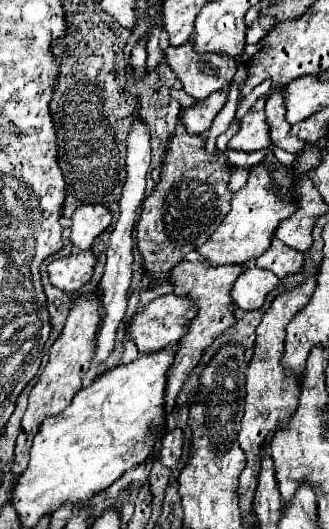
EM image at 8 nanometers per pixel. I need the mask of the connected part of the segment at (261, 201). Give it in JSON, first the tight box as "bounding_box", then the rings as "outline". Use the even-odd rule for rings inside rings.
{"bounding_box":[197,166,295,266],"outline":[[[253,166],[249,170],[249,180],[245,188],[233,194],[231,210],[221,222],[221,226],[213,232],[213,236],[197,248],[197,252],[211,264],[211,266],[223,266],[223,264],[237,264],[237,266],[251,266],[251,262],[263,254],[269,244],[275,228],[281,220],[291,216],[295,212],[295,202],[289,196],[279,196],[275,190],[271,190],[271,176],[263,166]]]}

